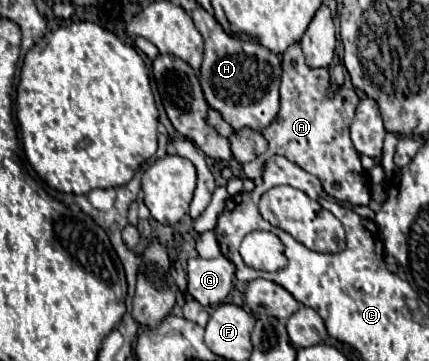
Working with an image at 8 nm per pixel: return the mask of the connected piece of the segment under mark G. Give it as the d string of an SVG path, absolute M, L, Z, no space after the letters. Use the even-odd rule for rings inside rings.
M218 256L214 260L194 258L188 260L186 272L188 272L188 292L206 310L212 312L226 300L234 278L234 264L228 258L224 256Z

